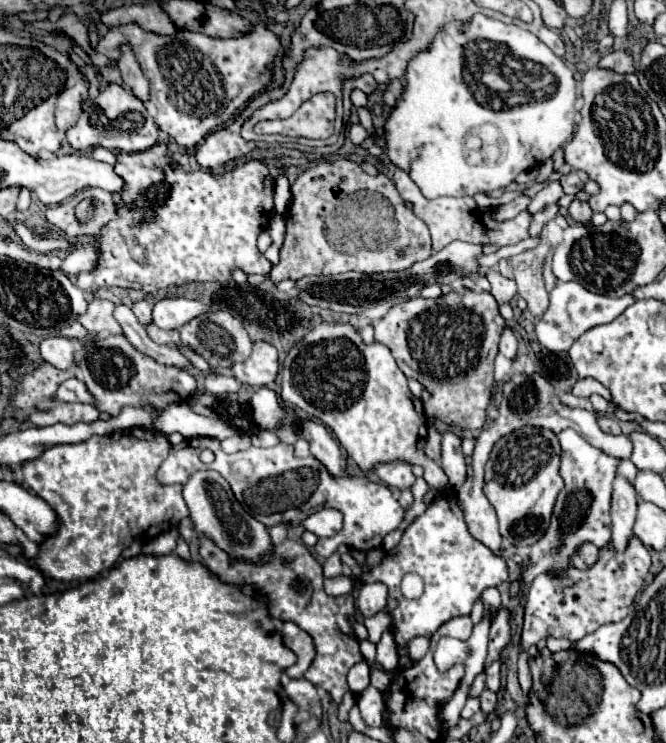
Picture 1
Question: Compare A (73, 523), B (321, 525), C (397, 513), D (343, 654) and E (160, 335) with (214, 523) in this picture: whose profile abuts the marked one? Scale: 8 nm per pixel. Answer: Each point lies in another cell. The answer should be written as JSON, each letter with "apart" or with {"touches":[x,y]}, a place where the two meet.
{"A":{"touches":[184,500]},"B":"apart","C":{"touches":[231,490]},"D":{"touches":[236,557]},"E":"apart"}

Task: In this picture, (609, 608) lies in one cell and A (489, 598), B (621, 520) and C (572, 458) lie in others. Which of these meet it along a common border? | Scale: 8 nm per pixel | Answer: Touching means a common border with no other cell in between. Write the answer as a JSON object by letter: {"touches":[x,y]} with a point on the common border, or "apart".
{"A":"apart","B":{"touches":[620,550]},"C":{"touches":[547,573]}}

